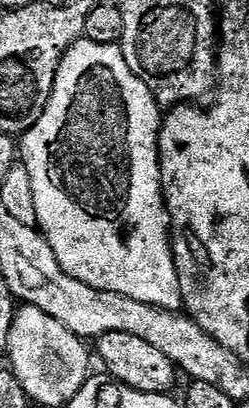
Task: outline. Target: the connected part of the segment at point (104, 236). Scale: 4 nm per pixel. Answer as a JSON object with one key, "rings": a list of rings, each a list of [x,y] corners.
{"rings":[[[82,36],[73,46],[69,47],[59,64],[59,72],[55,76],[53,91],[47,100],[47,108],[43,116],[39,116],[37,123],[27,133],[20,135],[19,158],[27,168],[27,176],[31,176],[31,188],[35,192],[37,226],[44,234],[51,252],[55,252],[55,260],[59,260],[65,274],[91,288],[101,290],[104,294],[115,292],[119,296],[137,300],[159,310],[177,312],[182,309],[183,299],[173,259],[169,210],[165,206],[165,193],[161,187],[161,153],[157,147],[162,121],[162,107],[158,106],[147,84],[143,84],[143,80],[139,80],[135,72],[127,68],[127,60],[123,56],[120,45],[95,44]]]}

